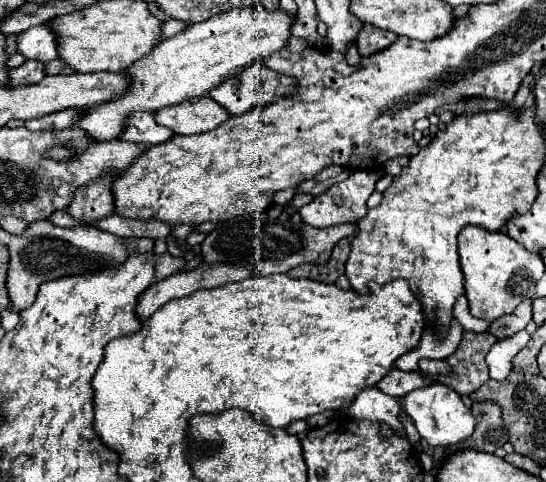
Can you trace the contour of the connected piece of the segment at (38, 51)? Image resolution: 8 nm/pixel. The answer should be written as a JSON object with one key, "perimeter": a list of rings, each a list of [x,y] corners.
{"perimeter":[[[47,25],[27,29],[27,31],[17,35],[17,51],[25,59],[47,63],[47,61],[57,57],[55,33]]]}

